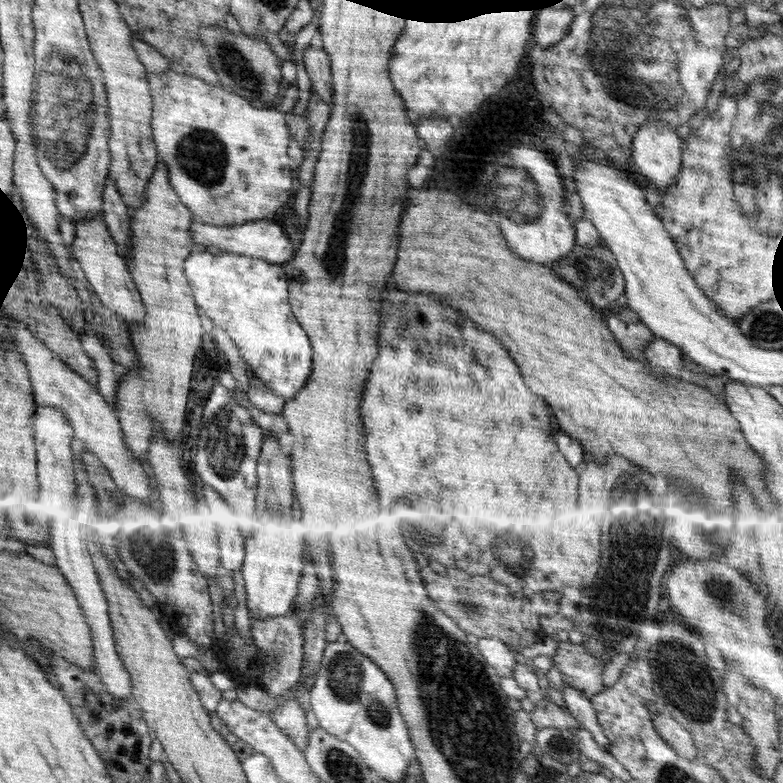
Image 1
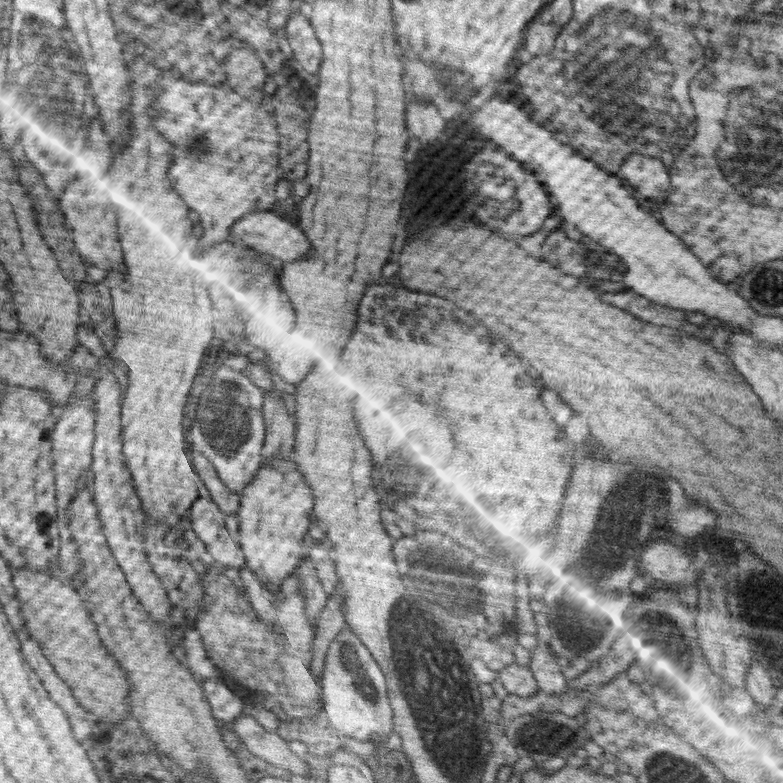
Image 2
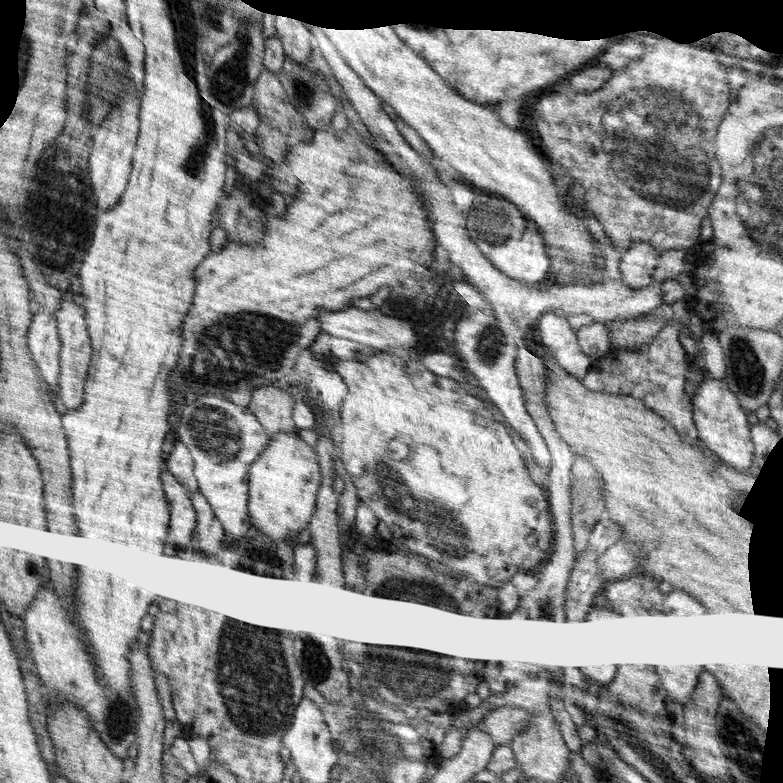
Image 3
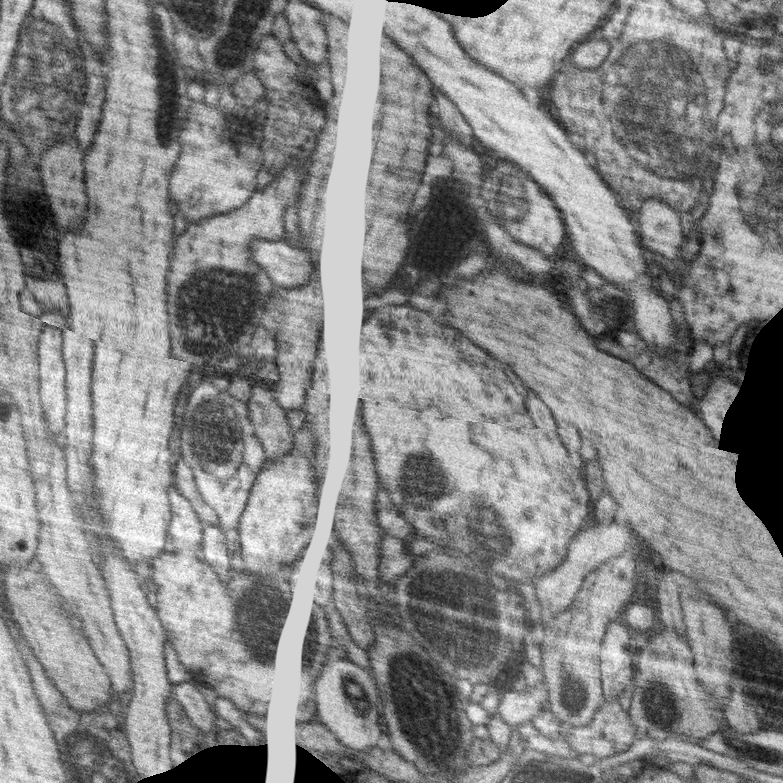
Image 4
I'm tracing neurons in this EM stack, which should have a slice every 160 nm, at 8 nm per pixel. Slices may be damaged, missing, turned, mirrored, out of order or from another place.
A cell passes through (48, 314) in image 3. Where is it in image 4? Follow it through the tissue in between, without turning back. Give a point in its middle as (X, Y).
(53, 373)

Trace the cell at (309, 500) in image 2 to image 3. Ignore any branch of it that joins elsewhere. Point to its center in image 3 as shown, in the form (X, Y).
(284, 482)

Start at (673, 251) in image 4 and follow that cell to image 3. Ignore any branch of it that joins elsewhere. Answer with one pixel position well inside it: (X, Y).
(638, 264)

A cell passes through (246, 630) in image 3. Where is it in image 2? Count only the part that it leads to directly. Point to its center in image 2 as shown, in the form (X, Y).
(288, 676)

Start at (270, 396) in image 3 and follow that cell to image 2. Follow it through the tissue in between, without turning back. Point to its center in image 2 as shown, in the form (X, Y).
(280, 441)

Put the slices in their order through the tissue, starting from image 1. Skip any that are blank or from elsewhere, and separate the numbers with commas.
1, 2, 4, 3

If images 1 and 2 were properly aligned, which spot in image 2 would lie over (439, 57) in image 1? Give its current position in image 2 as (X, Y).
(431, 63)

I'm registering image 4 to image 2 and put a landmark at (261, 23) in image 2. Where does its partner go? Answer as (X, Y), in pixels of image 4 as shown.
(267, 27)

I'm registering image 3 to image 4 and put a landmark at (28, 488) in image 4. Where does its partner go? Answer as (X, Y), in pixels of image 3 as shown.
(30, 474)

